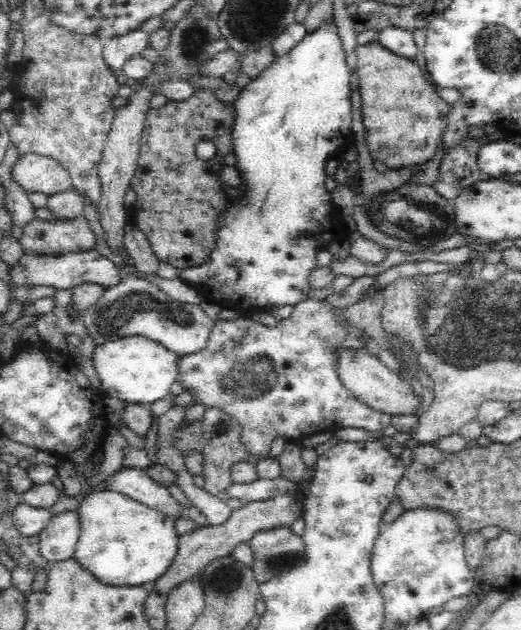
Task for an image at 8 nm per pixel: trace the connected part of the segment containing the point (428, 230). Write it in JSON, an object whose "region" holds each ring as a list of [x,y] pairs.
{"region":[[[409,181],[393,191],[383,191],[377,195],[364,215],[379,231],[427,247],[437,245],[457,232],[451,202],[441,197],[433,186]]]}

